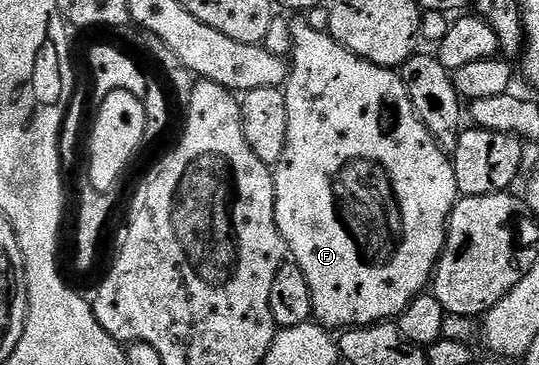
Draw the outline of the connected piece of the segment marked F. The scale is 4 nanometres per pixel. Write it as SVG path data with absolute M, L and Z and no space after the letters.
M295 22L291 27L291 37L293 45L289 55L290 70L285 83L285 112L289 112L289 132L285 136L285 152L281 152L281 160L276 162L273 167L275 175L275 219L277 220L277 228L281 232L281 236L287 241L287 248L290 257L293 259L294 265L301 268L301 272L305 272L305 280L309 280L309 288L313 296L313 318L320 326L331 332L342 332L350 330L357 326L373 326L388 320L398 319L401 312L405 312L405 308L409 308L409 304L418 294L424 293L432 285L435 265L439 263L439 258L443 254L443 249L447 243L447 221L451 219L451 213L456 202L459 201L461 195L457 188L457 180L455 179L455 168L452 159L449 157L448 151L440 146L439 141L429 132L429 128L425 128L425 124L421 124L421 120L417 116L417 112L413 108L413 104L409 100L409 92L405 88L402 77L394 69L386 66L378 66L372 62L366 62L363 58L358 58L353 52L346 50L336 38L331 37L326 29L314 30L307 22Z

